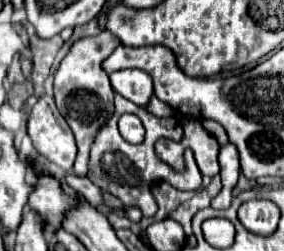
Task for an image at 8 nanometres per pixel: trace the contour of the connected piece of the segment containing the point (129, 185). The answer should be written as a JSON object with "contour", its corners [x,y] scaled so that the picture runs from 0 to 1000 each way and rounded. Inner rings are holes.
{"contour":[[[419,371],[405,378],[405,450],[398,466],[370,490],[370,506],[349,522],[327,586],[320,586],[320,625],[313,625],[313,689],[306,705],[320,721],[335,721],[335,737],[349,737],[363,761],[405,777],[412,793],[426,793],[433,817],[475,817],[504,841],[504,857],[546,857],[553,849],[553,809],[546,785],[532,777],[532,745],[560,721],[588,721],[595,737],[609,737],[616,753],[637,761],[694,761],[708,745],[708,689],[687,657],[680,610],[673,594],[651,598],[655,673],[641,689],[616,681],[609,665],[595,665],[588,649],[574,649],[553,618],[546,618],[546,562],[553,554],[609,554],[609,562],[637,562],[644,554],[644,514],[637,490],[623,482],[623,466],[546,466],[525,458],[511,434],[489,434],[475,410],[447,402],[440,386],[419,386]],[[433,450],[475,450],[504,506],[511,506],[511,554],[496,578],[454,578],[412,522],[412,482]],[[440,625],[440,633],[433,633]]]}

